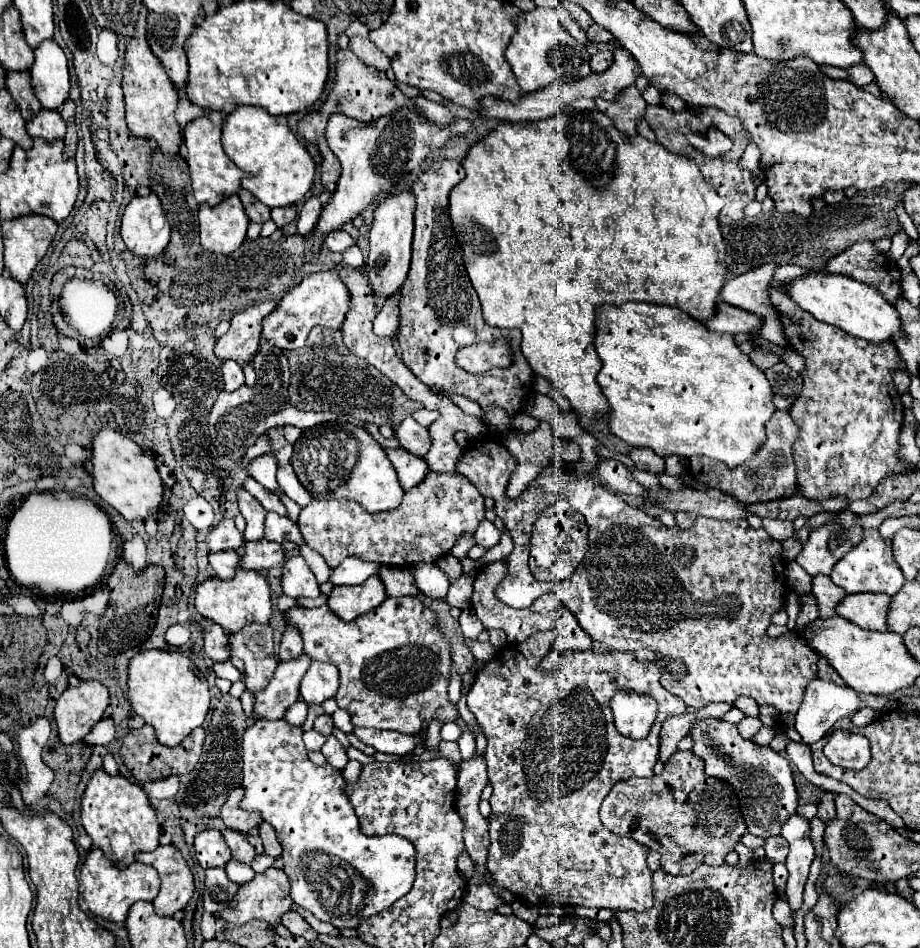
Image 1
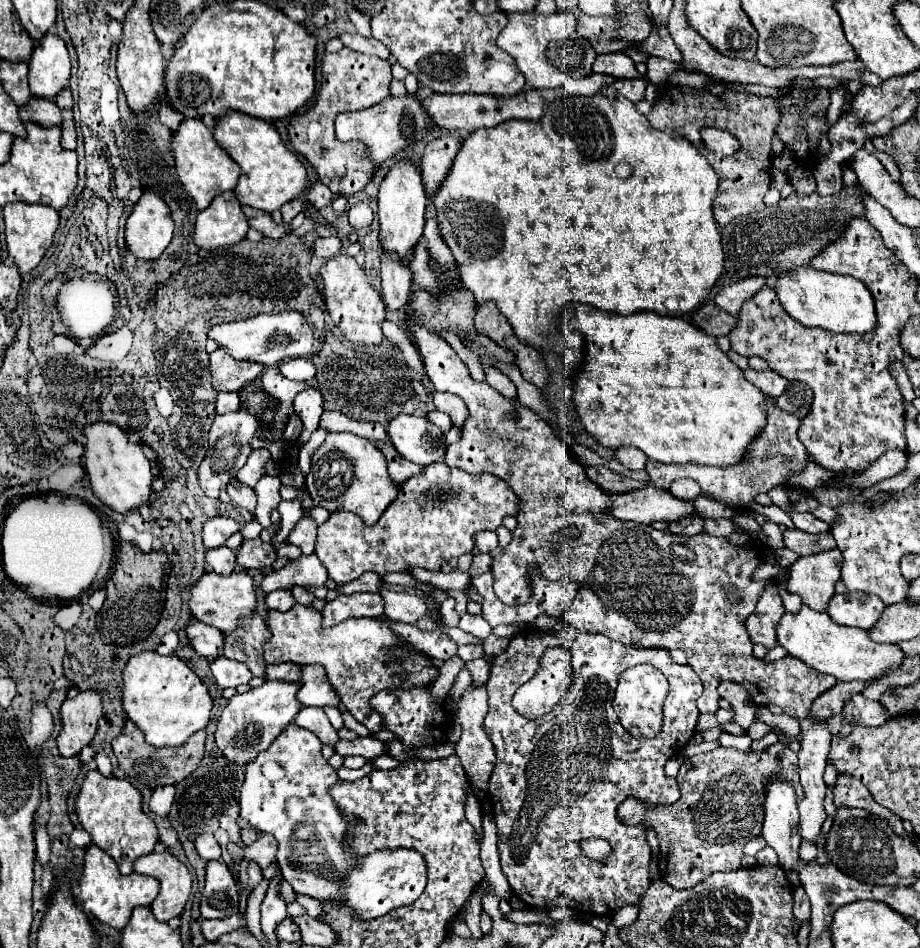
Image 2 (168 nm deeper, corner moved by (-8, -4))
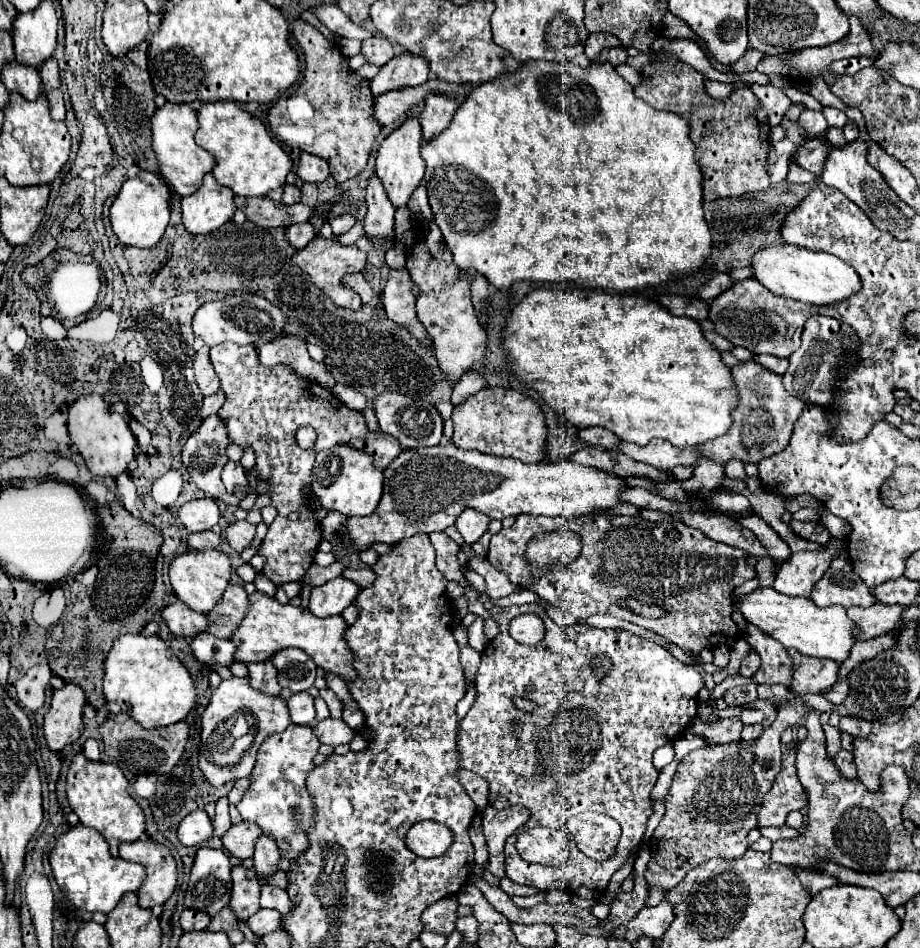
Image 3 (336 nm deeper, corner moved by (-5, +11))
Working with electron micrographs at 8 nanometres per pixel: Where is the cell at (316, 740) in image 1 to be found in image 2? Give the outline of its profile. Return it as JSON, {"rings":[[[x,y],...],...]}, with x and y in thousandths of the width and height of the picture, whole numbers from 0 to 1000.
{"rings":[[[328,747],[320,762],[337,768],[348,778],[350,785],[357,785],[357,787],[365,789],[365,785],[370,783],[367,772],[361,768],[361,764],[357,762],[357,757],[354,757],[350,747]]]}

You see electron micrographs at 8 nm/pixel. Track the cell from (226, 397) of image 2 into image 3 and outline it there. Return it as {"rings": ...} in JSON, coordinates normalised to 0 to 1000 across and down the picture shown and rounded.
{"rings":[[[240,412],[234,417],[227,417],[221,421],[221,429],[218,429],[218,444],[232,436],[236,436],[240,431],[240,427],[245,425],[245,419],[240,419]]]}

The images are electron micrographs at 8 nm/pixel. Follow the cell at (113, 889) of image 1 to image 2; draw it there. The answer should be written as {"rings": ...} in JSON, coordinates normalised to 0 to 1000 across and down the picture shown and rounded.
{"rings":[[[104,890],[93,895],[93,909],[87,926],[87,949],[89,949],[89,958],[102,964],[109,973],[126,981],[133,981],[139,975],[143,960],[148,956],[163,956],[165,949],[172,945],[172,941],[174,941],[174,932],[170,926],[148,922],[148,920],[133,924],[122,903],[117,903],[111,895],[107,895]]]}

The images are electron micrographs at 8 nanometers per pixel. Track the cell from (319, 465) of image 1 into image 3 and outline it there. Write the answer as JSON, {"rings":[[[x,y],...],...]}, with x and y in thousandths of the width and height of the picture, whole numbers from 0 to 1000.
{"rings":[[[377,469],[358,474],[358,478],[345,478],[340,493],[340,520],[347,524],[349,535],[353,539],[368,539],[375,545],[399,545],[408,539],[416,518],[416,499],[405,495],[405,484],[399,478],[388,478],[388,474],[379,474]]]}

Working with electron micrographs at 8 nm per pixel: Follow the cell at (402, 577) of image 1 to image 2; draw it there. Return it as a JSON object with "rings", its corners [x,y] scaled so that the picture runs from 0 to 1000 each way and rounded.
{"rings":[[[398,603],[396,608],[383,612],[380,616],[374,616],[374,618],[367,618],[367,622],[359,622],[354,633],[363,633],[365,629],[370,627],[385,627],[385,624],[413,624],[417,618],[417,612],[413,605],[409,603]]]}

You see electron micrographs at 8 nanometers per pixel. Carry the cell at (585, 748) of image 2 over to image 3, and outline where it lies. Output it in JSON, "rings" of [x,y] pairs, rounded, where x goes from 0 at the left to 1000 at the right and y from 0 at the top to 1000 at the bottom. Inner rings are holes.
{"rings":[[[584,636],[549,640],[547,645],[538,647],[536,653],[542,659],[542,670],[534,674],[525,687],[525,695],[516,712],[518,739],[497,767],[497,805],[529,824],[534,851],[549,853],[555,849],[568,849],[577,853],[577,864],[549,887],[549,904],[553,906],[549,906],[549,917],[551,925],[558,931],[582,936],[588,940],[627,940],[629,936],[638,936],[653,942],[660,936],[664,923],[675,915],[675,910],[686,902],[686,898],[697,889],[701,881],[703,864],[710,858],[705,841],[716,820],[716,813],[710,809],[708,803],[710,792],[740,775],[751,758],[758,754],[758,733],[766,725],[766,718],[755,706],[742,701],[725,685],[710,676],[703,676],[677,664],[647,664],[636,657],[610,661]],[[575,645],[584,645],[595,666],[592,674],[582,682],[558,676],[551,666],[558,651]],[[575,720],[582,723],[582,731],[577,733],[571,731],[571,725]],[[560,735],[582,739],[582,748],[575,752],[562,748],[558,742]],[[601,828],[610,828],[610,841],[601,841]],[[632,855],[658,858],[675,870],[677,881],[666,904],[658,908],[642,908],[627,893],[621,893],[618,908],[605,917],[579,912],[562,904],[560,887],[566,877],[582,870],[612,870],[618,862]]]}

